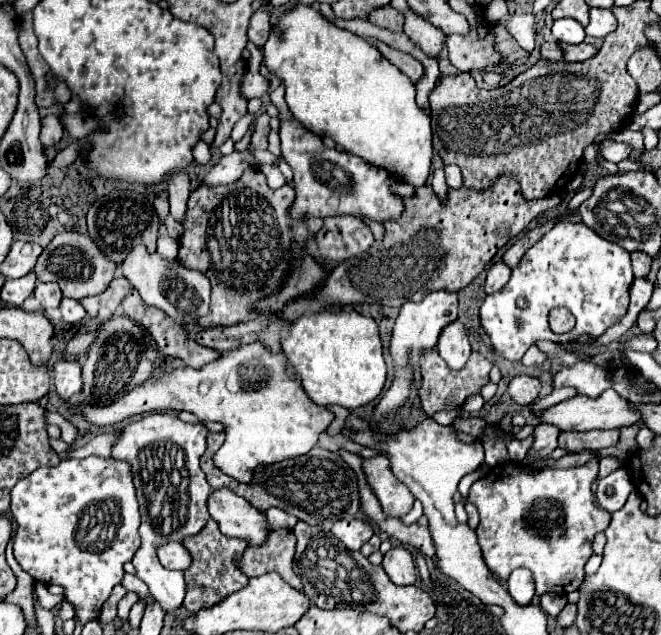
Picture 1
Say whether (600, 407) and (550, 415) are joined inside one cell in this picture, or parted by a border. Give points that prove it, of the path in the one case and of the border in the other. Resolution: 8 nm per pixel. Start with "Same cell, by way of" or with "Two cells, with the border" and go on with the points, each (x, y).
Same cell, by way of (575, 415)

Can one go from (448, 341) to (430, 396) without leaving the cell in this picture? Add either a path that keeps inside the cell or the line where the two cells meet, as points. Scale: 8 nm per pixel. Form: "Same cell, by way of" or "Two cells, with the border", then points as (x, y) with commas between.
Two cells, with the border (437, 349), (439, 356), (454, 371), (462, 370), (467, 365), (472, 351)

